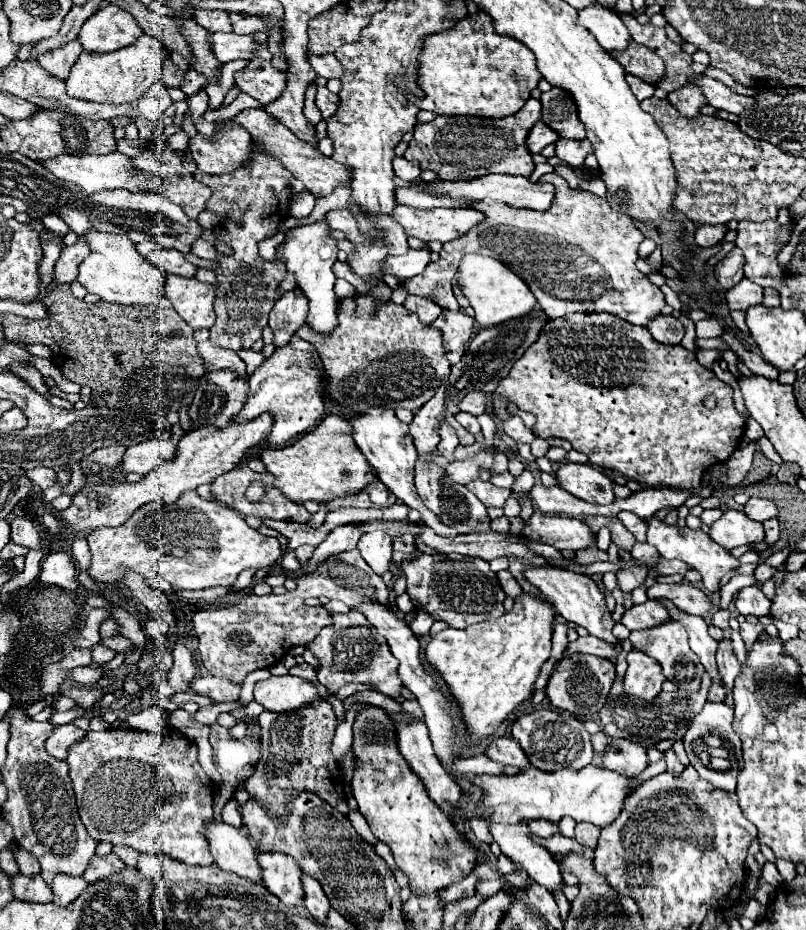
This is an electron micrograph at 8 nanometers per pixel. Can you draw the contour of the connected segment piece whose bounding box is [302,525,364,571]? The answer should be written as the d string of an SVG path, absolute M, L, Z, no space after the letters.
M342 525L330 531L328 539L322 541L316 549L314 549L314 557L310 559L310 563L302 569L302 571L314 571L324 559L328 559L330 555L336 555L340 551L348 551L354 549L358 539L364 535L364 531L356 529L354 525Z

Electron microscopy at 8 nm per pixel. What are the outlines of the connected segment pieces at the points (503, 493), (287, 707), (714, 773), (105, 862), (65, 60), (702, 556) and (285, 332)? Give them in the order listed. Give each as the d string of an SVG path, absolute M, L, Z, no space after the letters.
M480 479L468 483L466 489L472 491L486 507L502 507L504 501L510 497L510 489L500 489L490 481L480 481Z
M284 675L258 681L254 687L254 701L260 703L266 711L288 713L314 701L322 701L322 697L312 681L294 675Z
M704 703L702 711L692 717L690 727L684 735L684 747L694 769L698 769L702 779L710 781L714 787L724 791L736 789L736 777L744 765L740 737L732 729L732 719L734 719L732 707L720 703Z
M110 853L108 857L94 855L88 869L82 873L82 877L86 879L86 883L92 883L92 881L100 881L100 879L112 875L112 873L120 873L124 867L126 865L114 853Z
M76 39L76 41L70 41L68 45L64 45L58 51L54 49L52 53L42 53L38 57L38 61L40 61L40 65L44 65L44 69L48 73L52 73L52 75L56 75L60 79L66 79L70 75L72 63L76 63L76 59L78 59L80 53L82 53L82 45Z
M652 517L650 523L648 523L646 537L648 537L646 541L648 541L650 545L654 545L654 547L660 551L660 555L662 555L664 559L680 559L680 561L692 565L692 569L696 569L696 571L702 575L704 587L706 587L708 591L718 591L718 589L720 589L720 581L722 581L730 571L734 571L734 569L740 565L738 559L730 557L730 553L728 553L726 549L722 549L720 545L716 545L716 543L708 537L708 533L704 533L704 531L700 531L700 529L698 529L698 531L692 531L692 529L688 529L688 527L680 529L678 525L666 525L662 519Z
M296 291L284 293L282 299L276 301L270 313L270 327L274 331L274 345L282 347L290 341L290 337L304 325L308 313L308 299Z

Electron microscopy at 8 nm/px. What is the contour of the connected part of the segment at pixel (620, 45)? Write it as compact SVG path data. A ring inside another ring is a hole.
M592 3L578 11L578 23L586 27L608 51L622 51L630 41L630 33L618 13L602 7L600 3Z

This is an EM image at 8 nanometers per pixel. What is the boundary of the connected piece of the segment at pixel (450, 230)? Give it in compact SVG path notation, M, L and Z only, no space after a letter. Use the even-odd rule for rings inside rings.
M398 205L394 209L394 219L404 227L404 233L408 237L416 237L420 241L452 241L458 239L460 235L468 233L474 225L484 221L484 215L468 209L468 207L458 207L458 209L412 209L406 205Z

